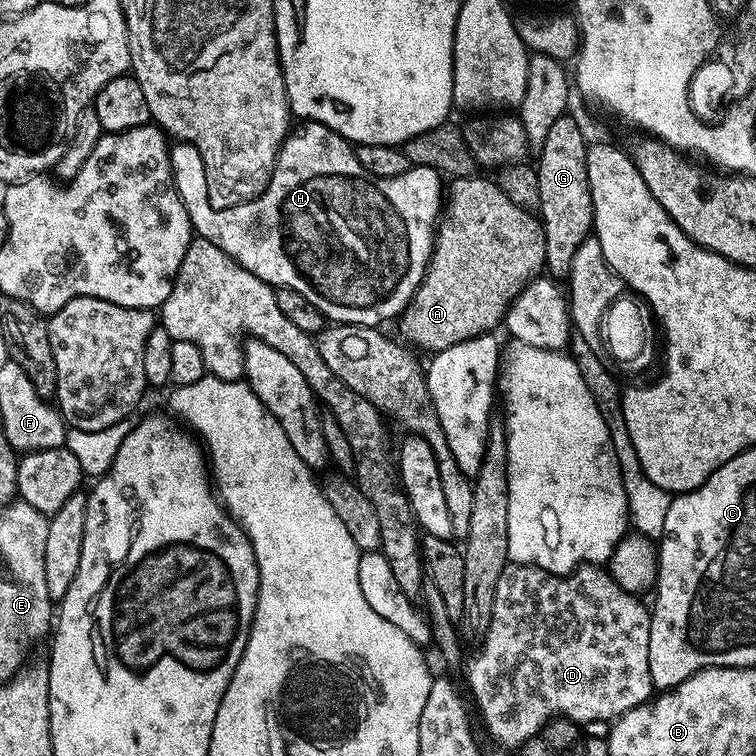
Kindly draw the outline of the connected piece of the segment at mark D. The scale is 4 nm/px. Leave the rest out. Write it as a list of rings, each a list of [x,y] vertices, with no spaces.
[[[509,563],[508,567],[502,570],[502,574],[498,578],[498,590],[494,590],[494,606],[492,607],[490,626],[479,641],[478,647],[480,649],[473,656],[471,653],[466,664],[468,680],[472,683],[472,696],[476,699],[476,704],[480,707],[485,722],[488,723],[489,734],[497,740],[495,743],[499,747],[509,750],[519,749],[528,739],[539,733],[547,720],[552,720],[555,716],[565,716],[576,724],[587,726],[587,724],[594,723],[595,720],[615,721],[632,708],[649,703],[654,692],[650,678],[650,622],[652,614],[649,605],[643,604],[640,600],[642,599],[639,595],[619,588],[609,572],[600,566],[581,566],[569,576],[555,576],[538,566],[530,566],[529,564]]]

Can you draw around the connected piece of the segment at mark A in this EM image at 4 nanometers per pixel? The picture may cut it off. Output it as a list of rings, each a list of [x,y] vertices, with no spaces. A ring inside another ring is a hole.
[[[484,174],[457,176],[447,185],[428,269],[411,302],[398,317],[399,339],[427,354],[441,352],[458,342],[496,330],[492,328],[499,329],[516,295],[545,271],[546,234],[539,215],[510,202],[495,179],[487,180],[480,175]]]

